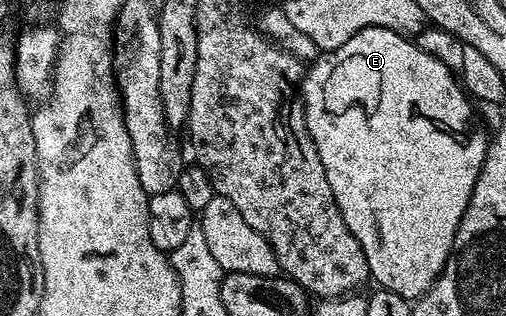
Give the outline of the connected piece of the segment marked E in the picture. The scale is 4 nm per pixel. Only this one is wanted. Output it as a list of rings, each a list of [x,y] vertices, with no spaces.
[[[372,27],[352,35],[348,43],[340,47],[323,52],[313,62],[314,65],[305,70],[300,82],[302,104],[306,107],[306,126],[316,143],[316,151],[320,151],[320,163],[324,163],[324,171],[328,175],[328,183],[332,187],[332,195],[336,199],[336,207],[340,215],[344,215],[344,223],[348,223],[348,231],[356,235],[356,243],[364,251],[364,259],[368,259],[370,276],[375,286],[396,291],[396,295],[407,299],[417,299],[424,296],[434,286],[435,279],[442,273],[444,263],[454,246],[456,231],[460,227],[460,219],[470,202],[472,191],[476,187],[476,179],[482,170],[486,158],[488,133],[478,126],[474,118],[475,106],[459,78],[441,61],[433,57],[426,49],[421,49],[409,37],[391,29]]]

